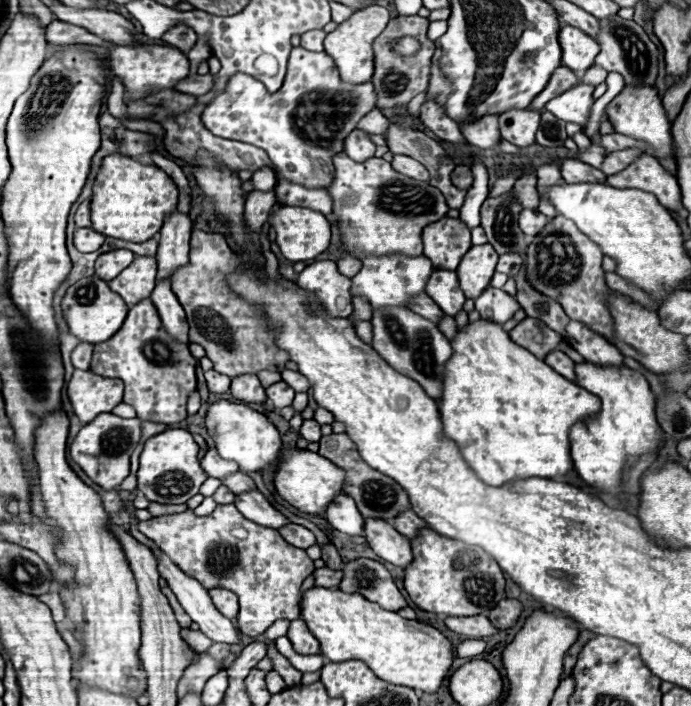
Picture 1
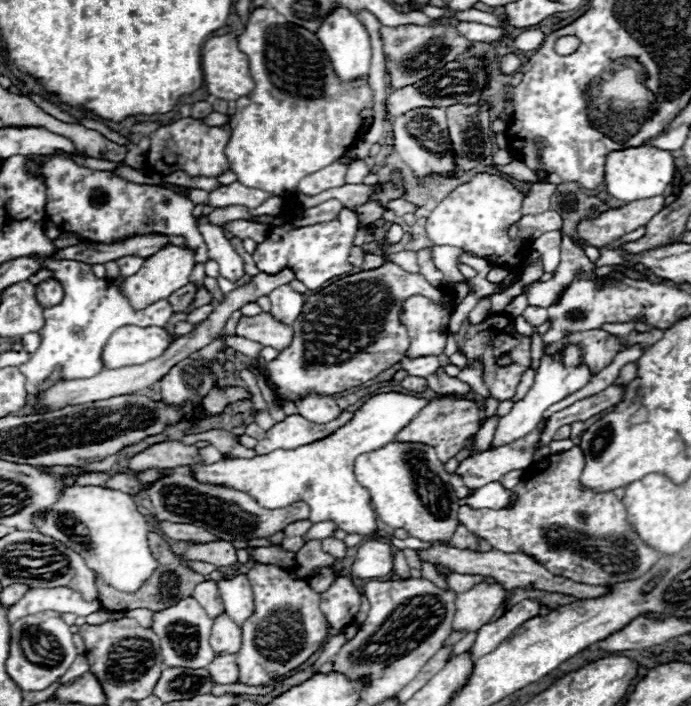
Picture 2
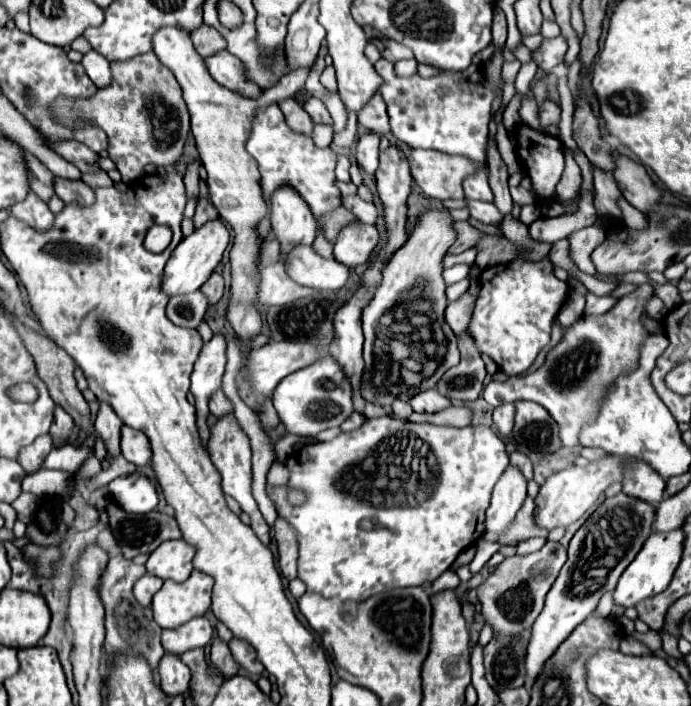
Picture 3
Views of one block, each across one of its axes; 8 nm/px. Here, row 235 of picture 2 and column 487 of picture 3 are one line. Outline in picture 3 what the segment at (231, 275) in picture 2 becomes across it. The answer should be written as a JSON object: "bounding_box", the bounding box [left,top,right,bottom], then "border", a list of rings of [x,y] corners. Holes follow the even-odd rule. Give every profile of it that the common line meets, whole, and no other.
{"bounding_box":[466,198,502,224],"border":[[[466,198],[466,202],[468,202],[466,208],[468,208],[468,212],[470,212],[472,218],[476,218],[476,220],[480,220],[480,222],[484,222],[484,224],[498,224],[498,222],[500,222],[502,214],[498,212],[498,208],[496,208],[492,202],[468,200],[468,198]]]}

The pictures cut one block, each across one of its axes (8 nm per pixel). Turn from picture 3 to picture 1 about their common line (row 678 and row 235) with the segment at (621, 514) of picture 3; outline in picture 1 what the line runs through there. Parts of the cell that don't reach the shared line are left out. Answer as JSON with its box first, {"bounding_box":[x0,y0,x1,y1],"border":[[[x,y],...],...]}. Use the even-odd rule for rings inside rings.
{"bounding_box":[520,210,550,236],"border":[[[522,210],[520,212],[520,228],[528,236],[536,236],[550,220],[538,210]]]}

